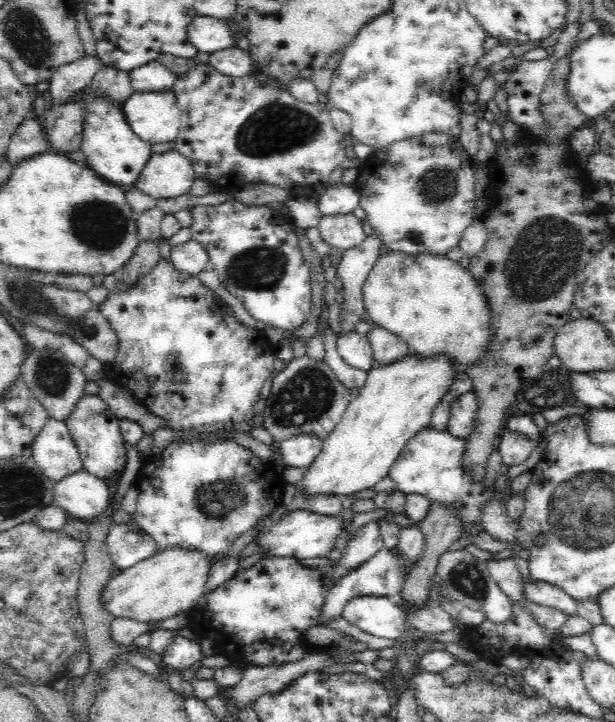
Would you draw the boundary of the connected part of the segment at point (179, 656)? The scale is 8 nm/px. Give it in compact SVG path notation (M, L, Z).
M176 634L161 655L160 662L163 667L171 666L181 673L194 666L202 658L200 645L196 640L186 639Z

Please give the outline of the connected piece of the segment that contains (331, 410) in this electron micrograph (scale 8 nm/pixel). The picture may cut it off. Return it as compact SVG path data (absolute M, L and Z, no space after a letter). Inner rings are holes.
M292 358L287 367L272 376L270 396L266 398L266 407L259 414L260 425L272 436L273 442L310 434L323 440L338 426L342 415L350 402L354 400L354 391L345 387L330 366L318 359Z

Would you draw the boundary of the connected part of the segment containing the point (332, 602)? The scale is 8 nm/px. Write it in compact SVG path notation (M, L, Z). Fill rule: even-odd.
M382 548L372 555L372 558L362 562L358 568L346 572L344 577L338 578L327 588L319 624L326 626L328 621L333 621L343 616L343 608L350 599L359 596L377 596L393 598L398 596L402 588L402 580L407 574L408 563L400 556L392 555L392 550Z

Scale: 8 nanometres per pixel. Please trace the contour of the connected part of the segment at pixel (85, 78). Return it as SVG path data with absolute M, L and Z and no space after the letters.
M85 53L82 59L62 66L49 78L49 94L53 105L66 103L66 98L78 94L84 86L89 86L94 75L104 68L98 56L92 57Z

